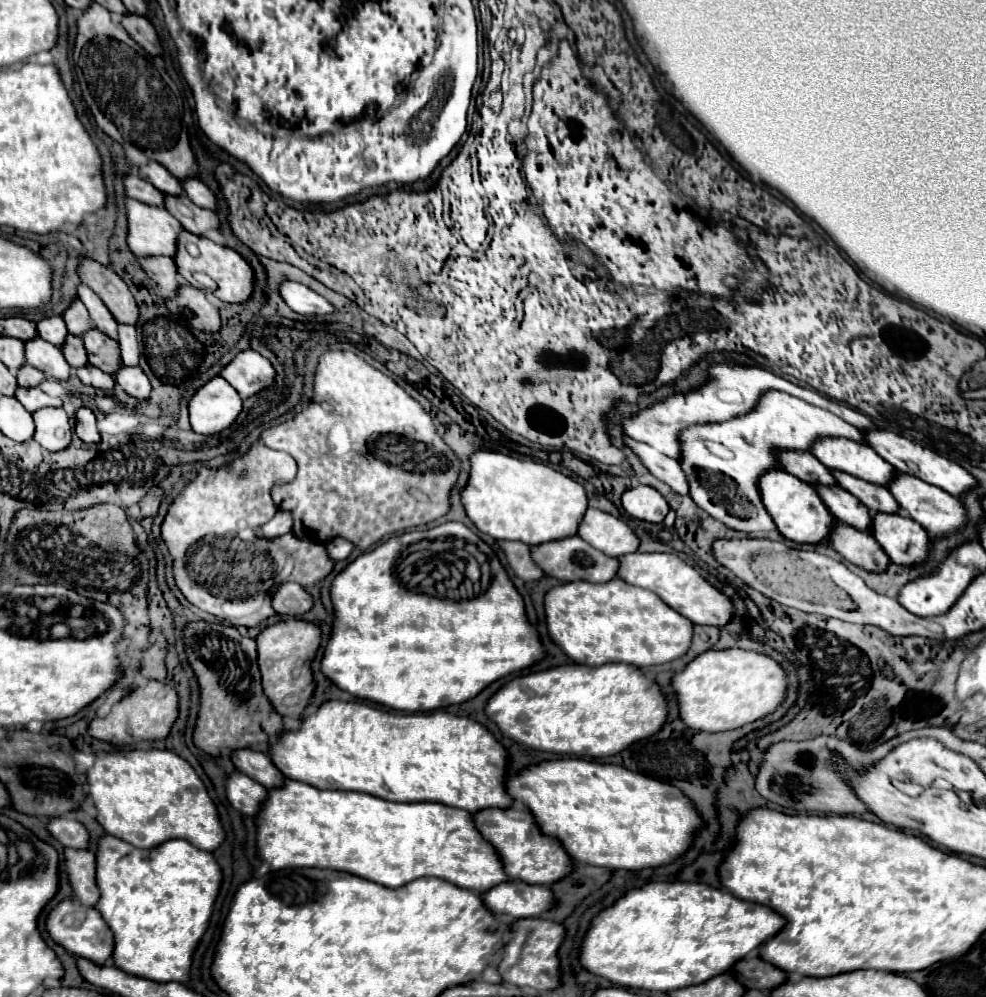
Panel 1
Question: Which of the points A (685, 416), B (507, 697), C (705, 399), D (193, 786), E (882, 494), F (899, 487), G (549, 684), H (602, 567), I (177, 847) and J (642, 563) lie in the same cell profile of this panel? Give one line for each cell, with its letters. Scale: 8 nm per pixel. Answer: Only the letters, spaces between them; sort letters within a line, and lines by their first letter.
A C
B G
D
E
F
H
I
J

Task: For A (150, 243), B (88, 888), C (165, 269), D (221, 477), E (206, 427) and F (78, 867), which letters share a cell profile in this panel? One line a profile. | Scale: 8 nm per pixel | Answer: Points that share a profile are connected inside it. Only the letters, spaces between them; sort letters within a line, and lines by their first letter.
A
B F
C
D
E

